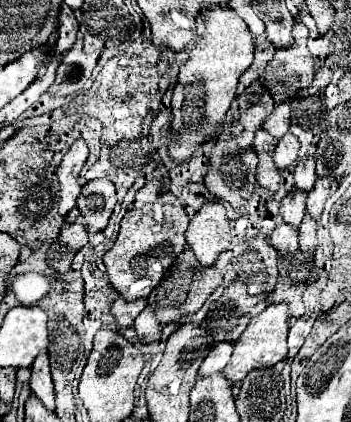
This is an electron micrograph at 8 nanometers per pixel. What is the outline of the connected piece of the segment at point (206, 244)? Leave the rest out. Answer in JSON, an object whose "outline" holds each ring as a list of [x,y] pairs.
{"outline":[[[208,201],[186,229],[186,241],[202,267],[212,267],[226,247],[230,247],[230,227],[222,203]]]}

